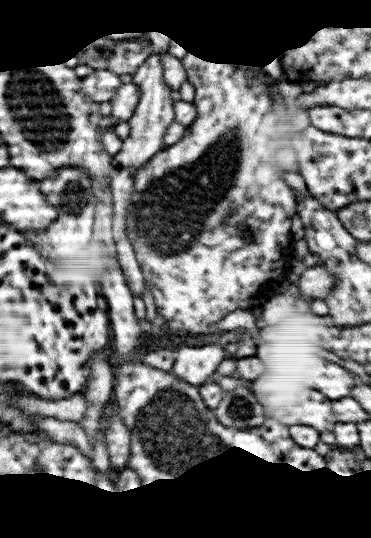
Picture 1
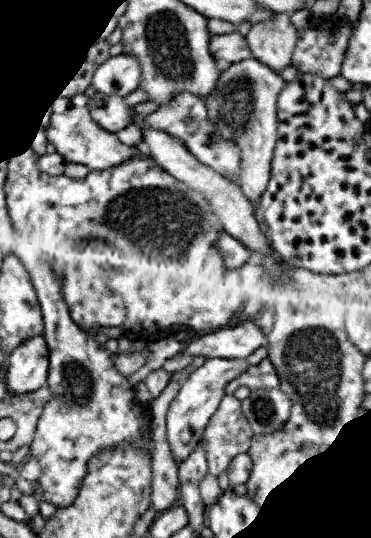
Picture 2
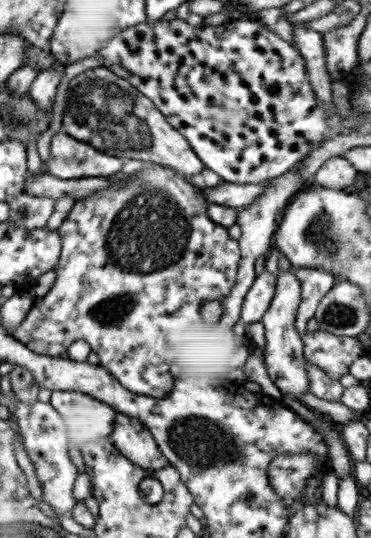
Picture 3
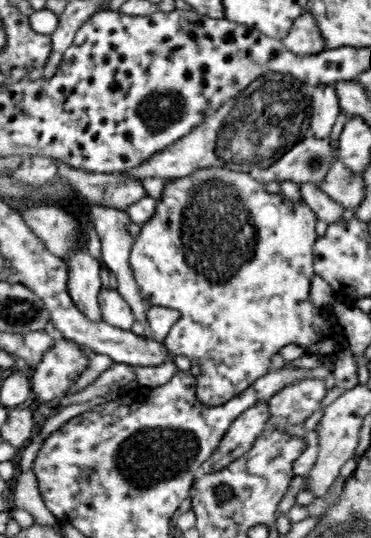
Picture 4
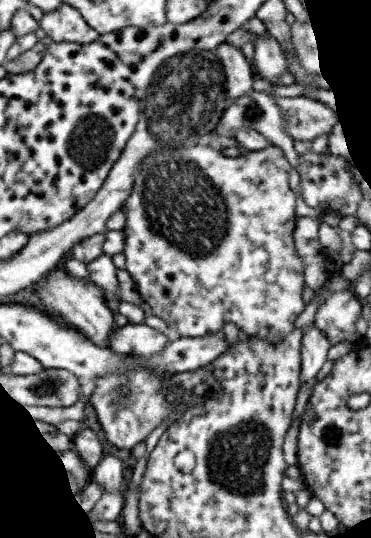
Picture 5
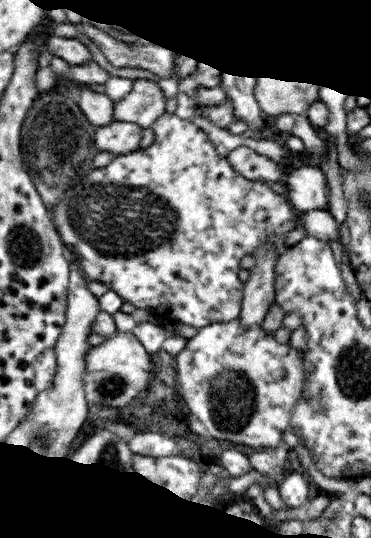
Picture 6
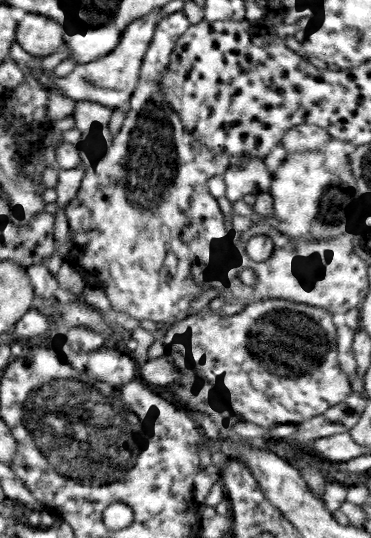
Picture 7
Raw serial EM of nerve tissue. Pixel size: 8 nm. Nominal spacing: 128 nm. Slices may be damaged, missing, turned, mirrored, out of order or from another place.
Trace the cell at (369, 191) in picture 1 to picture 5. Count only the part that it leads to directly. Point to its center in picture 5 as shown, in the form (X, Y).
(336, 317)

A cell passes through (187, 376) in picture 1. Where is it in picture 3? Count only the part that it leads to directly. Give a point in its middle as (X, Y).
(254, 307)

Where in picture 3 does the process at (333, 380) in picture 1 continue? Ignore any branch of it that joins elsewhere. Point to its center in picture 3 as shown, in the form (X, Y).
(284, 357)

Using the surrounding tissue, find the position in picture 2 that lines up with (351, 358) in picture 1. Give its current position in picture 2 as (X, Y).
(146, 444)

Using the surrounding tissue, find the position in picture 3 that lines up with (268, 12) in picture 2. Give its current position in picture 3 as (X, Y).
(55, 24)

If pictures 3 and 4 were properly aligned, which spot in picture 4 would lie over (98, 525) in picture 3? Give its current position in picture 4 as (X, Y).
(276, 523)

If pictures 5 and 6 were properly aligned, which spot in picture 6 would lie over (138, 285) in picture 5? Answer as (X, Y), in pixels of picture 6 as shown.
(160, 310)

